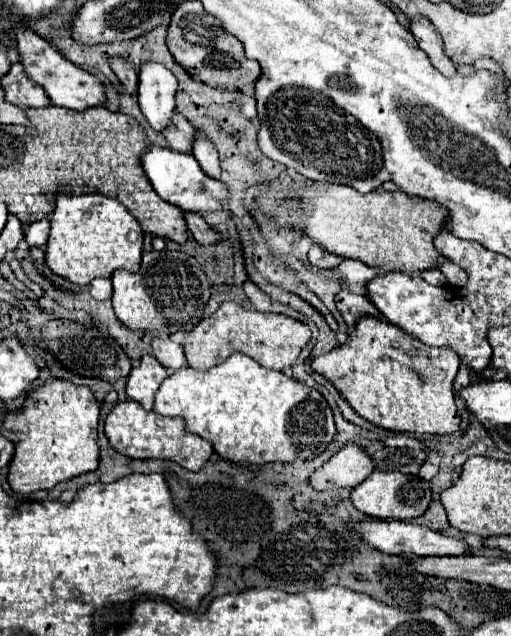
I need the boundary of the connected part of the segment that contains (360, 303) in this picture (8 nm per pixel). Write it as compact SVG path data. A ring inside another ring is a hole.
M341 289L337 295L335 295L335 305L343 317L343 321L353 327L357 323L359 317L363 315L373 315L373 317L379 317L379 311L377 307L367 301L363 295L355 295L351 293L349 289Z

